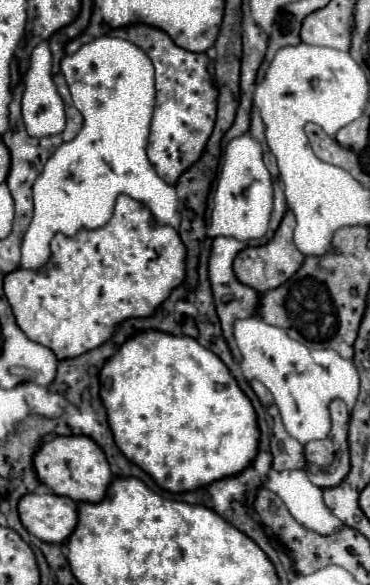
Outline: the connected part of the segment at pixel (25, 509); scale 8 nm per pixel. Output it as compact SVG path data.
M29 493L19 501L19 519L37 539L63 543L77 525L77 503L61 495Z

